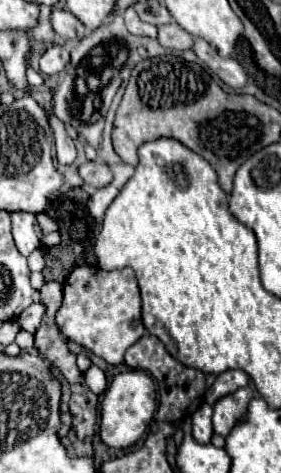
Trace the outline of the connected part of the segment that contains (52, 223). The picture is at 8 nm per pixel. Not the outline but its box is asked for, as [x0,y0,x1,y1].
[37,213,59,235]

